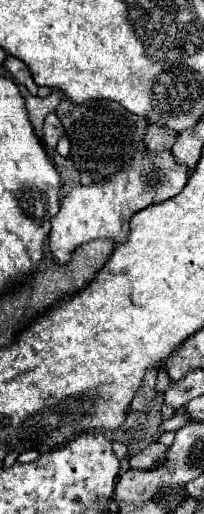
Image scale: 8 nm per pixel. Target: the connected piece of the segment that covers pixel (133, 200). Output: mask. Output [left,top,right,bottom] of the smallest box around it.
[50,148,188,264]

